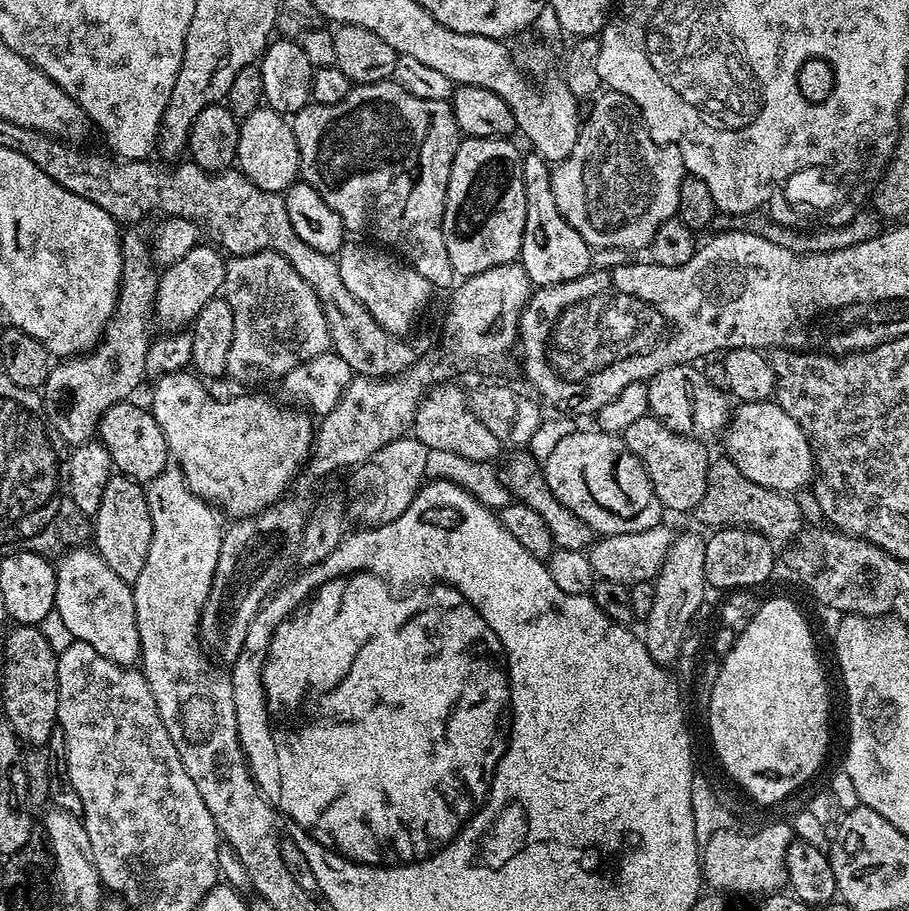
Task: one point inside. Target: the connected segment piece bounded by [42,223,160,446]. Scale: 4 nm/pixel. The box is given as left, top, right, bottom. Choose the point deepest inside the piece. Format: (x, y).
(78, 390)

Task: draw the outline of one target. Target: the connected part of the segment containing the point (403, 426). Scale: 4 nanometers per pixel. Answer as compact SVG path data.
M424 358L417 359L412 367L398 376L377 378L353 375L341 400L329 413L323 414L321 424L319 421L312 441L312 455L290 491L277 504L271 504L259 515L229 523L232 525L229 528L227 525L221 535L214 582L200 615L200 643L209 657L224 666L234 663L242 650L242 642L246 642L246 630L250 630L250 622L265 600L289 575L288 567L297 563L304 528L308 525L308 517L314 507L312 491L316 483L339 468L352 470L369 463L388 443L407 437L415 425L420 401L429 388L444 379L443 370L431 368Z

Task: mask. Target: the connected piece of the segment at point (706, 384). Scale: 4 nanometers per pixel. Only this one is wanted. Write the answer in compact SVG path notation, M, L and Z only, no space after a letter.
M679 364L662 370L647 381L648 410L670 430L692 440L707 441L707 436L723 433L730 419L729 397L725 389L716 388L703 371L692 364Z

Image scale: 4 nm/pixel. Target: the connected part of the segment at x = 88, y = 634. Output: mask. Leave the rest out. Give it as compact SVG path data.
M73 547L71 550L65 551L59 560L55 565L56 606L54 610L62 618L62 622L66 622L72 639L94 646L94 650L98 650L98 654L102 654L102 658L110 658L110 662L121 664L124 668L133 667L140 659L140 638L132 597L132 585L127 584L122 578L118 578L118 574L114 574L114 570L110 570L110 566L106 566L100 553L91 547Z

